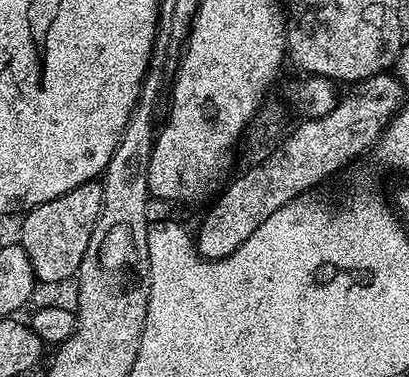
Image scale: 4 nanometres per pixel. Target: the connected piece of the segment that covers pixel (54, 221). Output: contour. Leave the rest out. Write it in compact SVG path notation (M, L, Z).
M93 181L57 196L57 200L45 200L45 204L37 204L22 215L23 227L17 242L25 248L40 283L67 282L70 278L72 281L78 275L85 248L89 248L89 236L93 236L102 207L103 187Z

